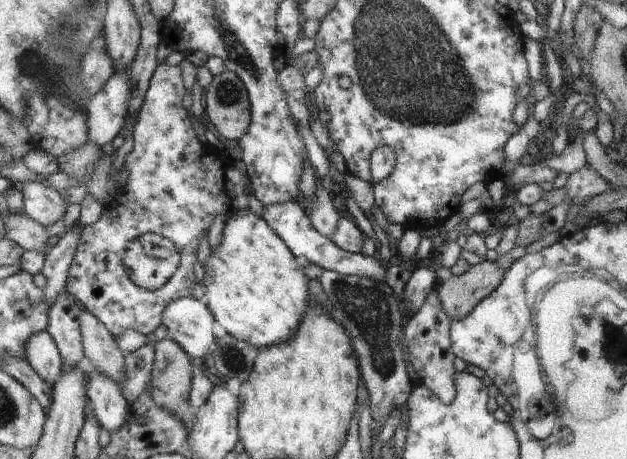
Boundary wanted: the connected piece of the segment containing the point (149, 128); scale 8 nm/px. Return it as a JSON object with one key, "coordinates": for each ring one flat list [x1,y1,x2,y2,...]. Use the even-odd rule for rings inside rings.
{"coordinates":[[161,63,157,65,154,72,151,73,149,78,148,91,144,95,143,106,141,112,137,117,134,129,134,150,131,151,124,160,124,166,129,170,128,182,119,187,115,192,114,197,102,210,102,214,97,222,84,226,83,234,79,246,76,248,73,266,71,266,69,273,69,280,67,283,67,290,76,296,81,305,92,312,102,323,112,332,113,338,121,338,127,330,135,330,141,334,151,336,159,326,163,324,163,312,169,304,173,304,175,300,183,297,192,297,195,290,197,280,192,275,192,266,197,262,197,248,201,242,201,236,205,236,211,230,211,220,217,214,227,213,227,219,235,216,237,212,249,212,249,196,253,195,253,184,249,175,243,174,237,166,233,166,233,157,230,153,216,153,216,148,207,143,199,142,195,128,193,128,193,120,191,120,190,110,183,108,183,96,186,93,186,84,183,82,183,70,181,70,181,63,177,66,169,66,169,64]]}

